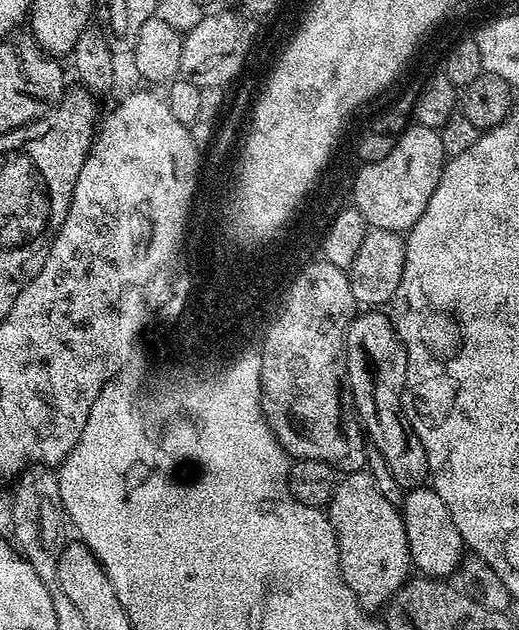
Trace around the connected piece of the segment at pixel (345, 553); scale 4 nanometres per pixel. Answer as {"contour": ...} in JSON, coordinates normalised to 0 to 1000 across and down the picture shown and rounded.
{"contour":[[[707,746],[665,752],[649,765],[628,816],[651,859],[655,914],[692,951],[696,965],[738,965],[790,913],[776,816],[728,783],[728,770]]]}

